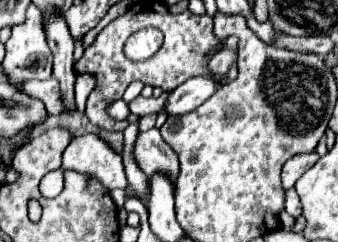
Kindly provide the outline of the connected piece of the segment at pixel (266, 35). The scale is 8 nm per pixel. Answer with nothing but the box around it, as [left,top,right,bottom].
[254,17,274,45]

